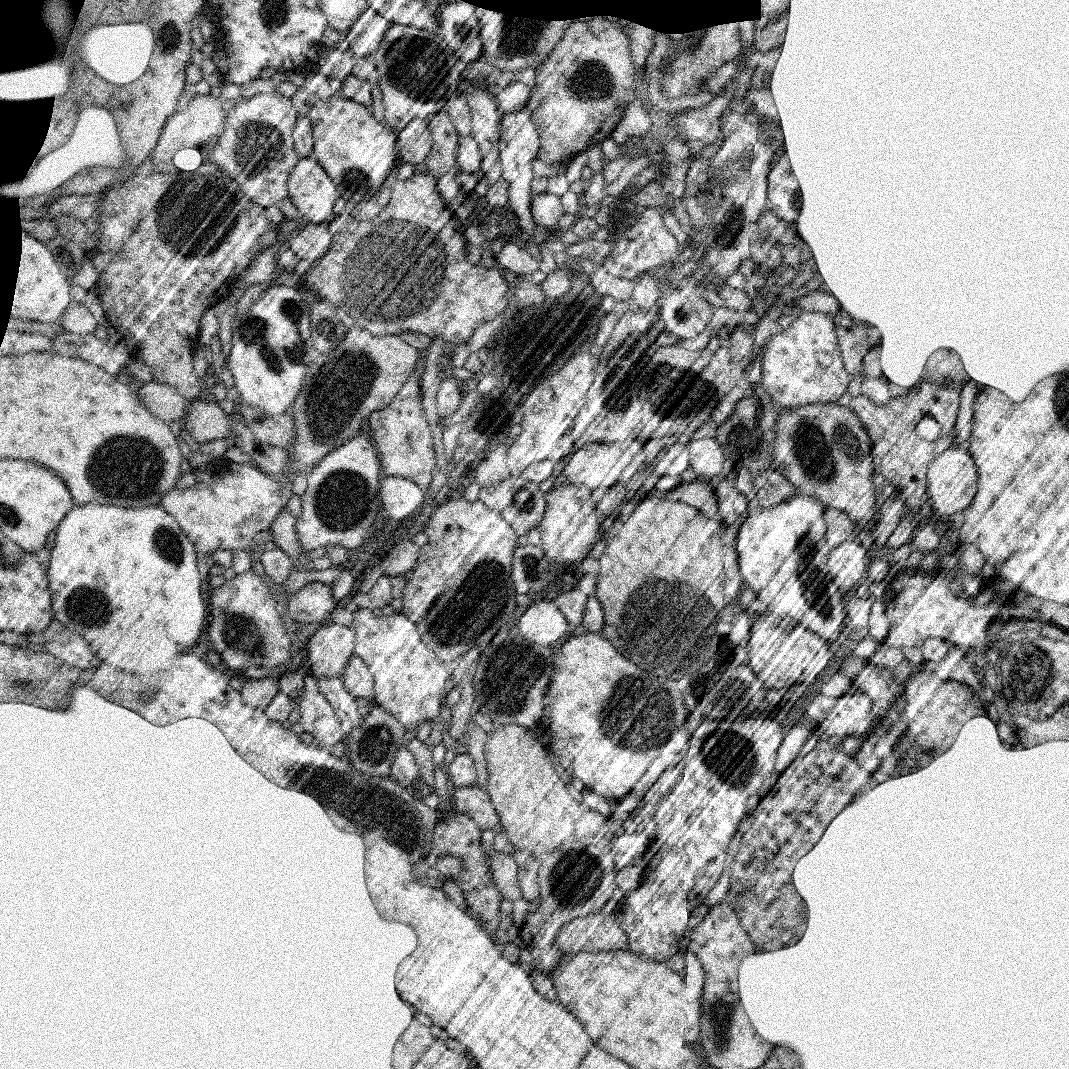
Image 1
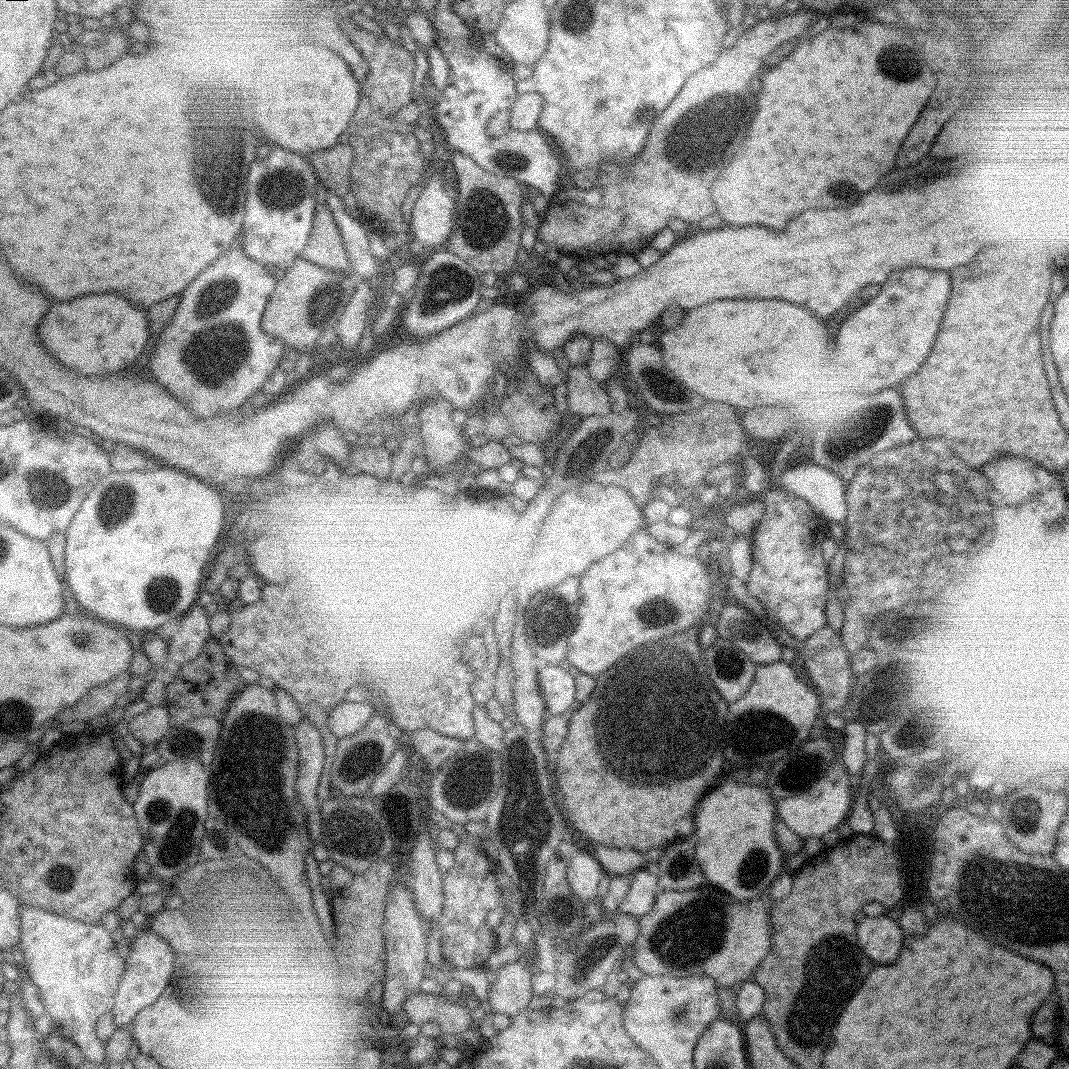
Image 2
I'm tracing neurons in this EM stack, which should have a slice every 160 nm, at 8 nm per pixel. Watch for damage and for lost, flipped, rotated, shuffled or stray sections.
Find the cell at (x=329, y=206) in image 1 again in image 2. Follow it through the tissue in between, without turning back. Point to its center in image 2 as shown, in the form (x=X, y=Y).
(x=148, y=967)

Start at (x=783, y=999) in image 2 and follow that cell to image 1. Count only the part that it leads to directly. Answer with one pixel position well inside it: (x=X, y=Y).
(x=899, y=454)

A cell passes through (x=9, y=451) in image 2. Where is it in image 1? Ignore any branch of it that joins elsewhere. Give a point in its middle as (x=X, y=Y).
(x=15, y=598)

